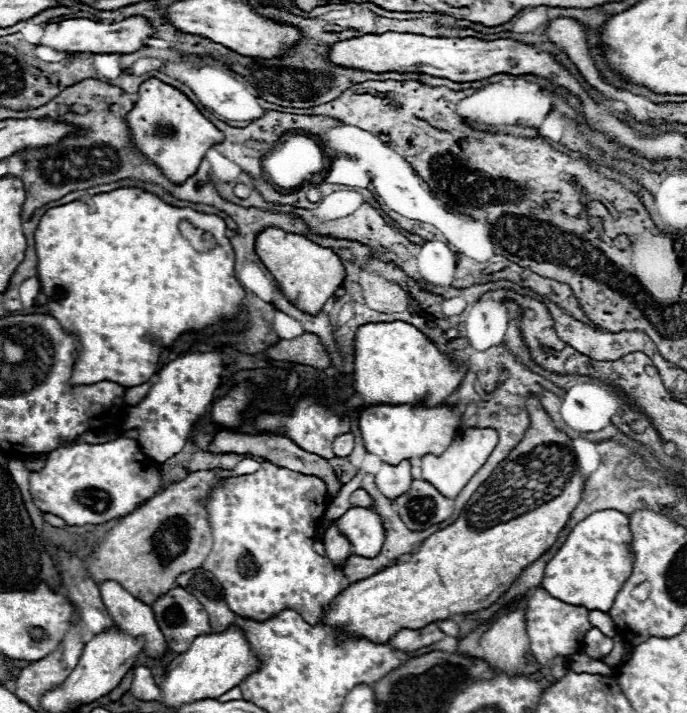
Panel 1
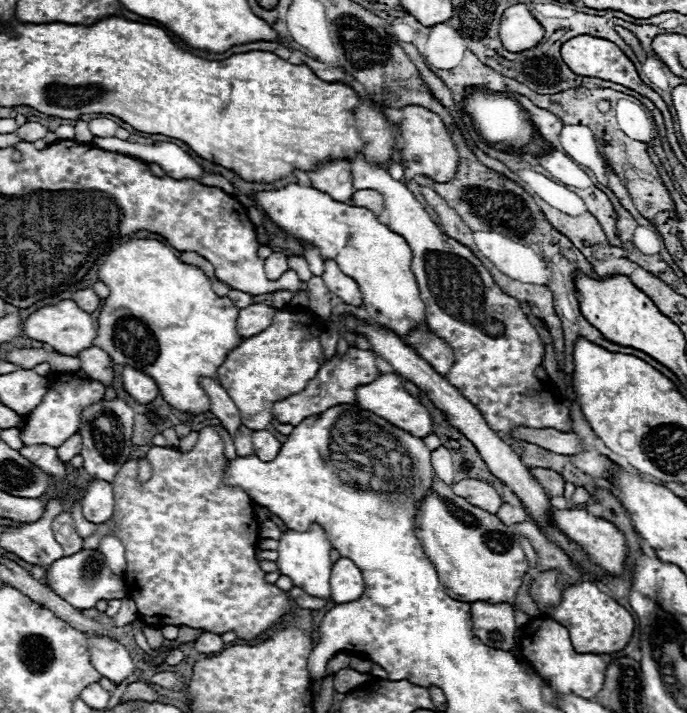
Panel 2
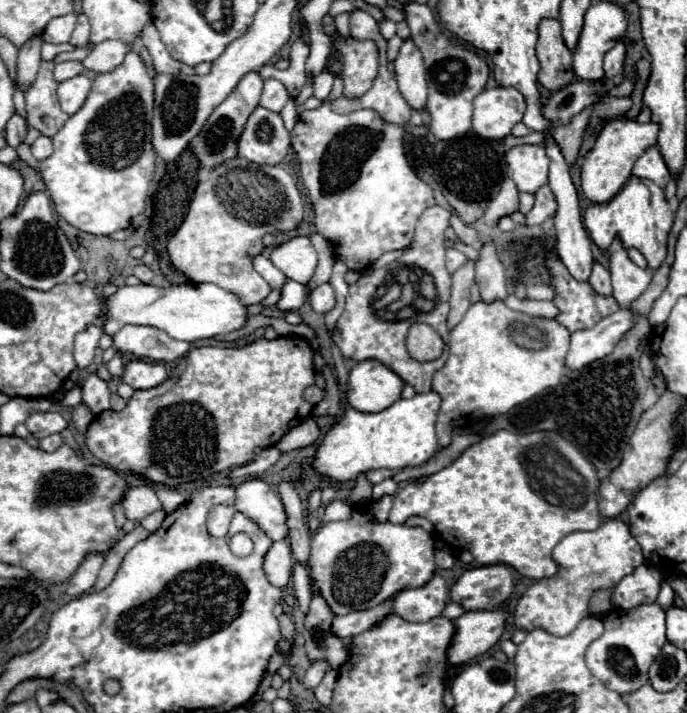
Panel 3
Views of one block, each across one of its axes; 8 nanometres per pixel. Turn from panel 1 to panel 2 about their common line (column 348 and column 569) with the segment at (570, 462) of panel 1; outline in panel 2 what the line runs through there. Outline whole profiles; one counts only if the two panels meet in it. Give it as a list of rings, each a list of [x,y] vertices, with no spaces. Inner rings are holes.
[[[582,580],[574,586],[564,588],[562,600],[558,606],[550,606],[546,610],[548,618],[560,622],[568,628],[572,646],[578,652],[594,652],[594,654],[610,654],[622,650],[634,630],[634,618],[628,610],[624,610],[618,602],[614,602],[608,594],[604,594],[596,582]]]

